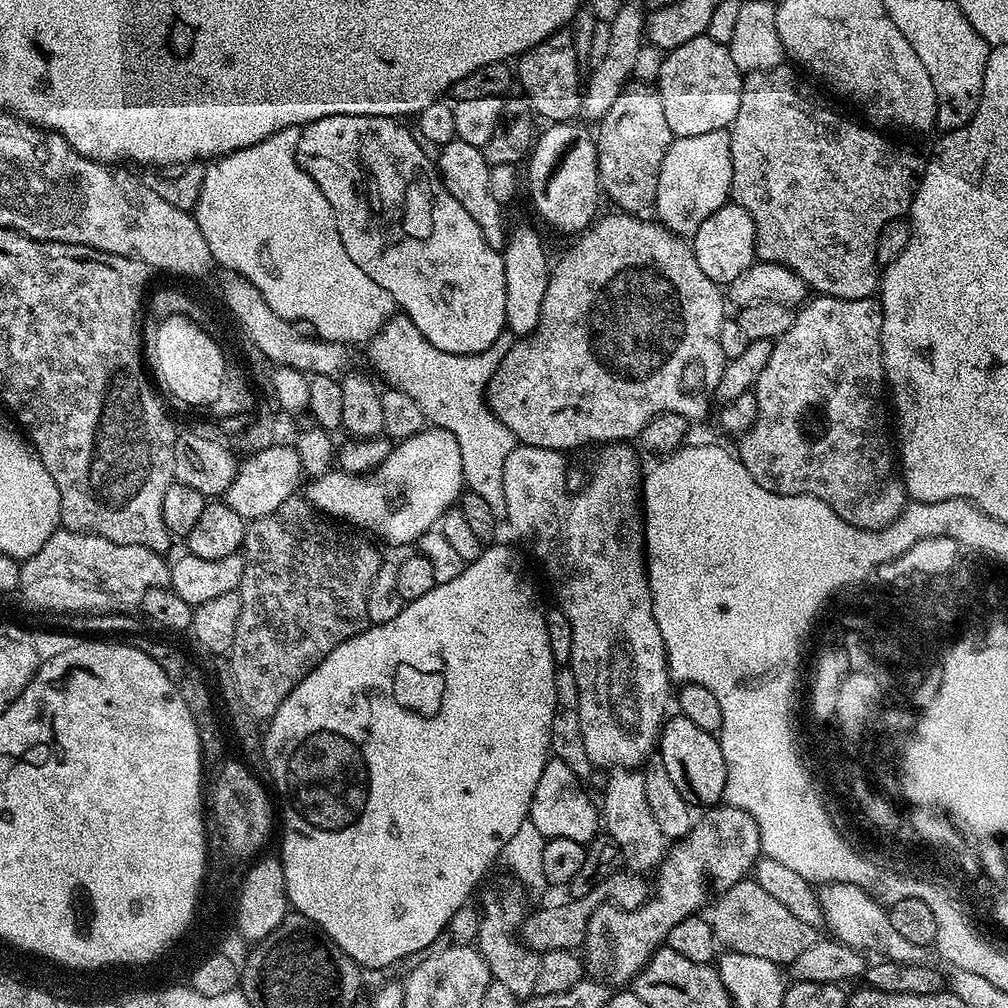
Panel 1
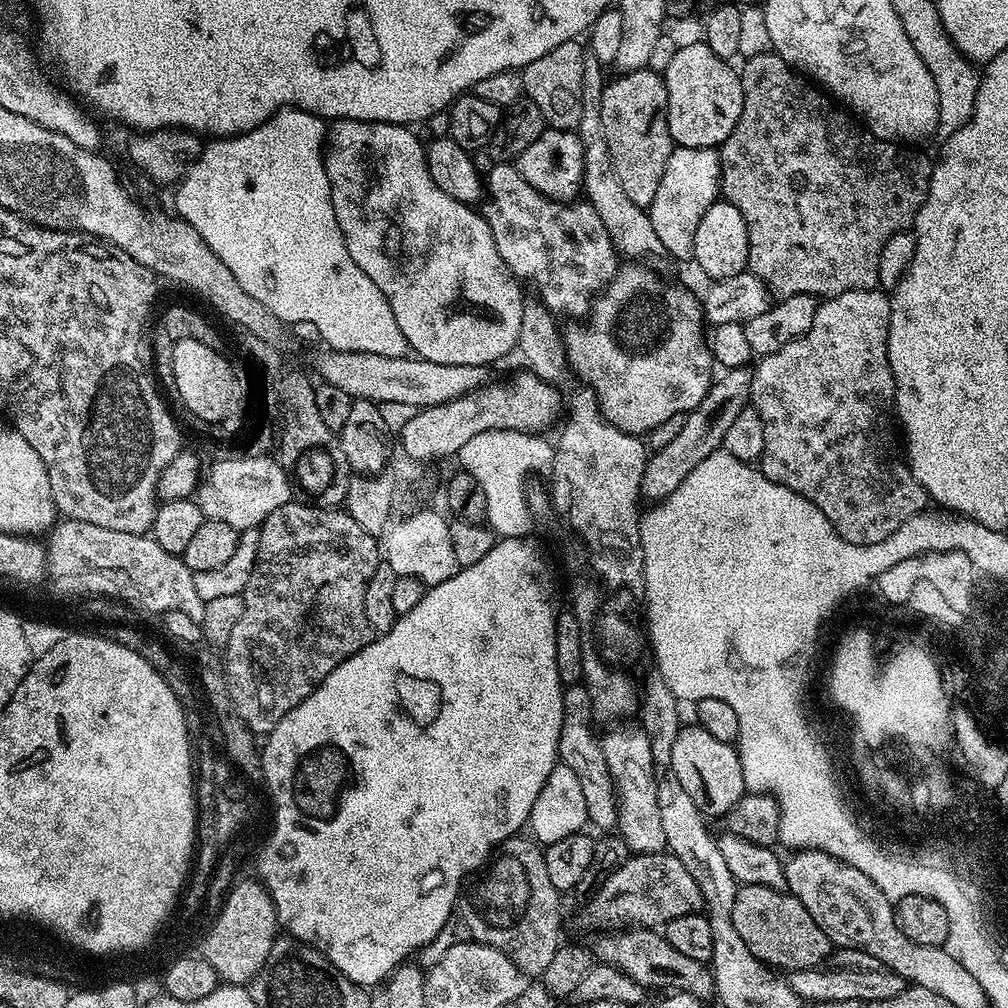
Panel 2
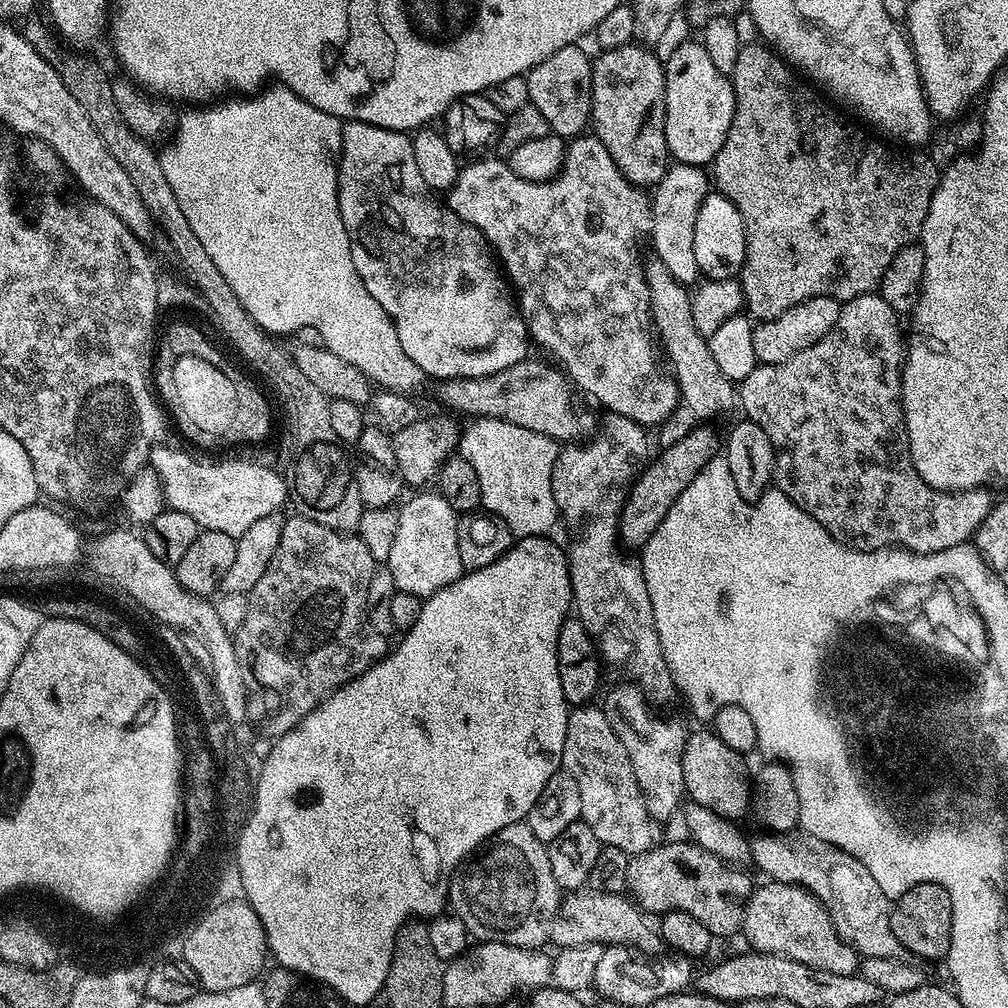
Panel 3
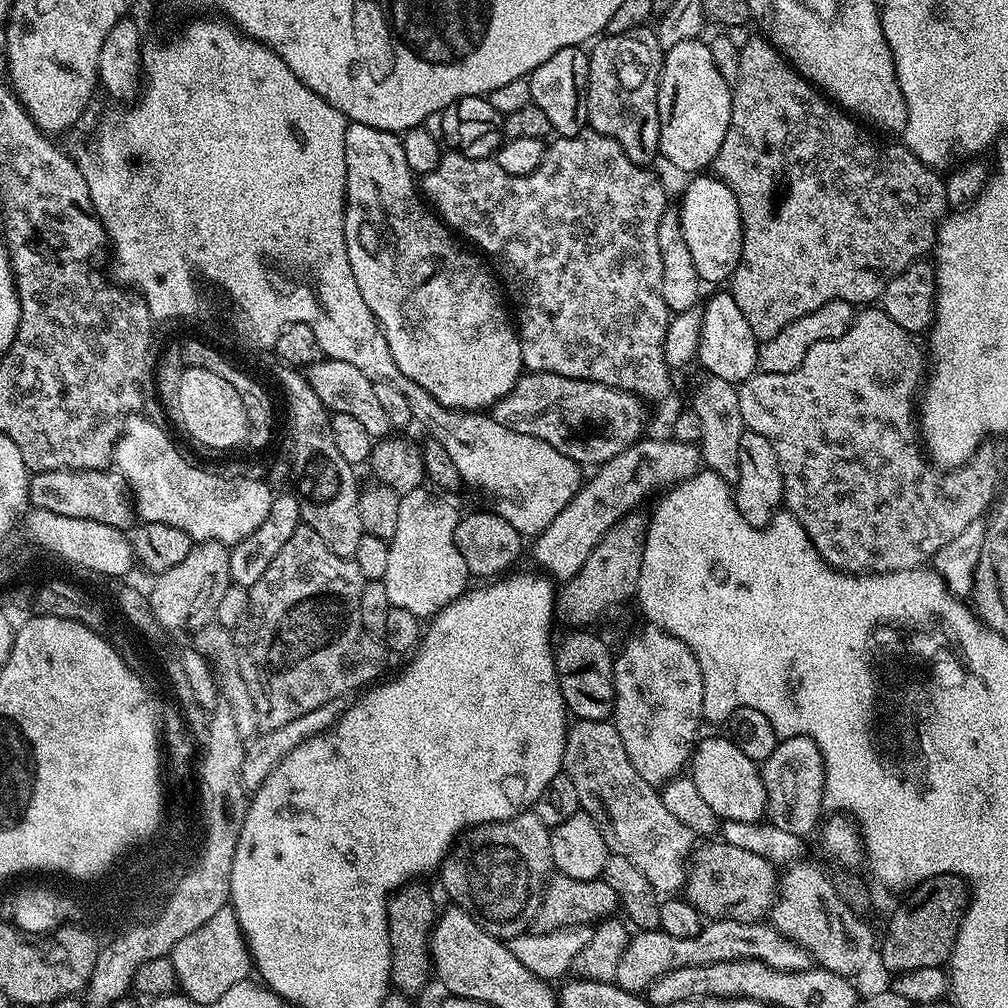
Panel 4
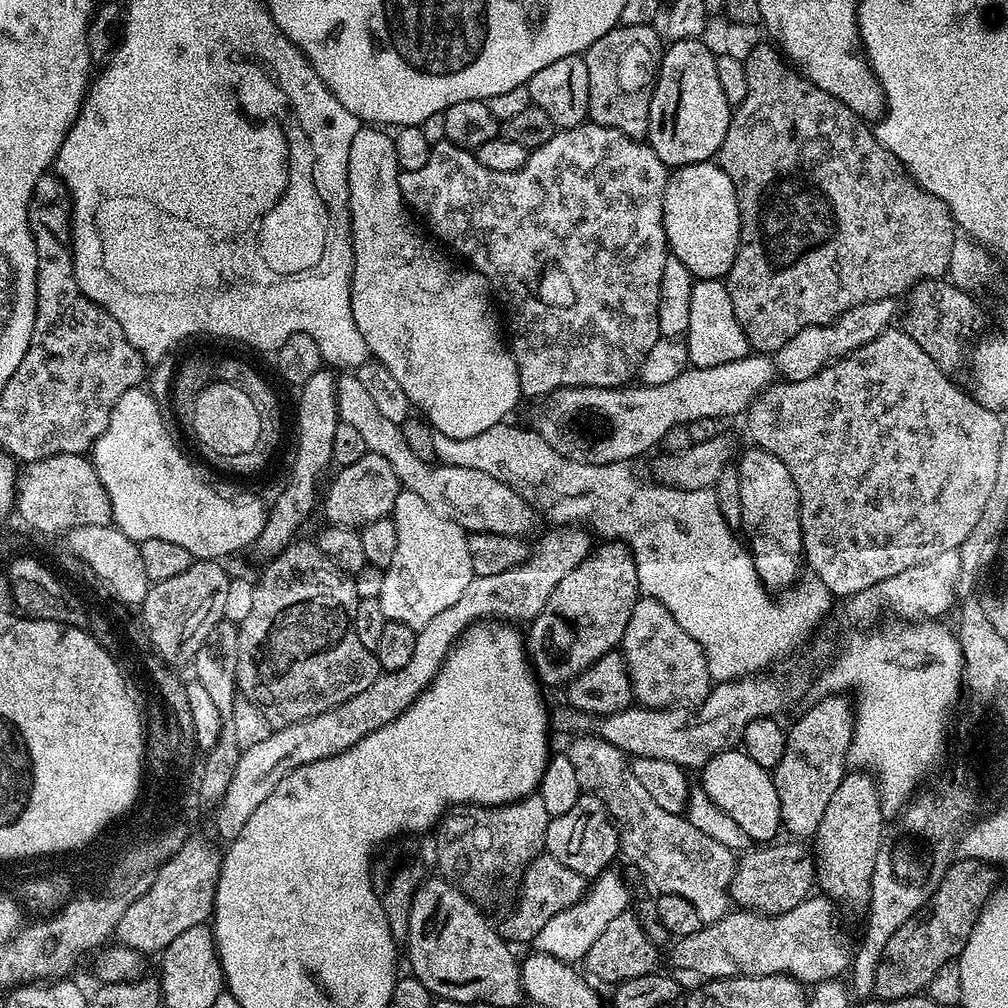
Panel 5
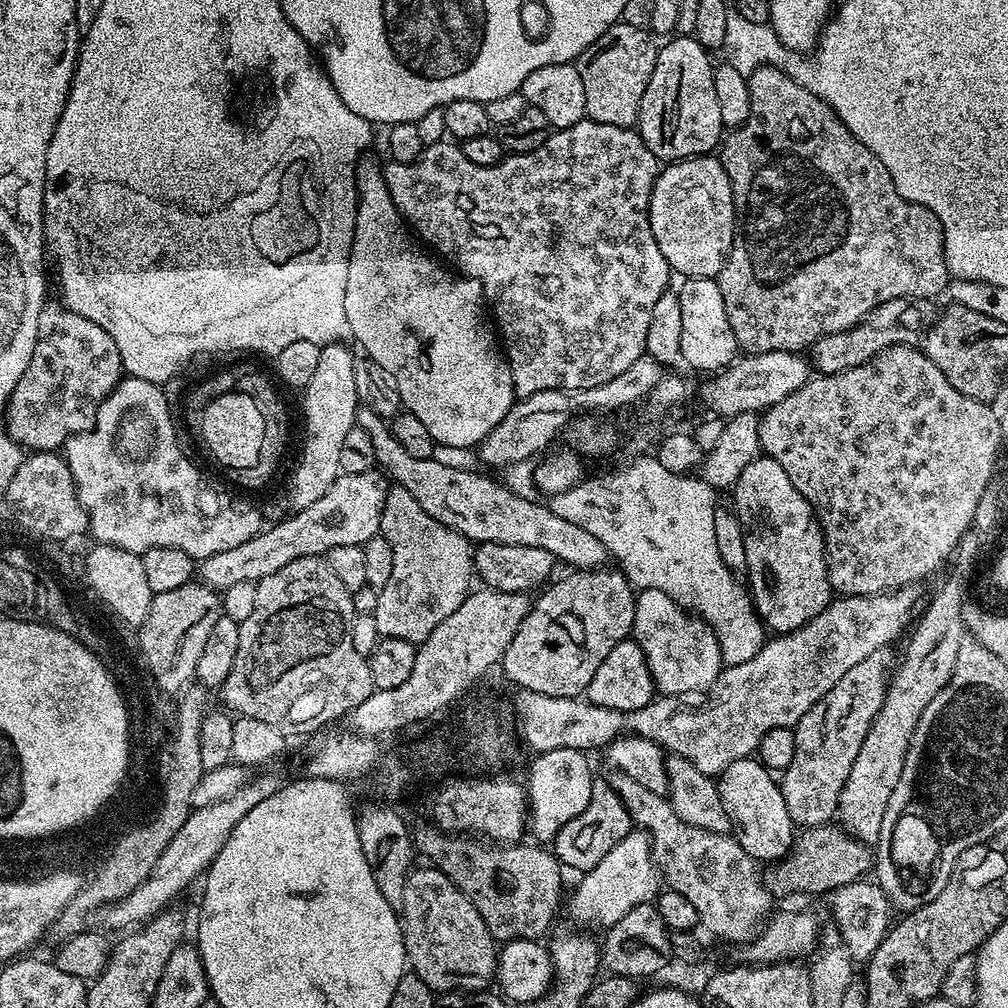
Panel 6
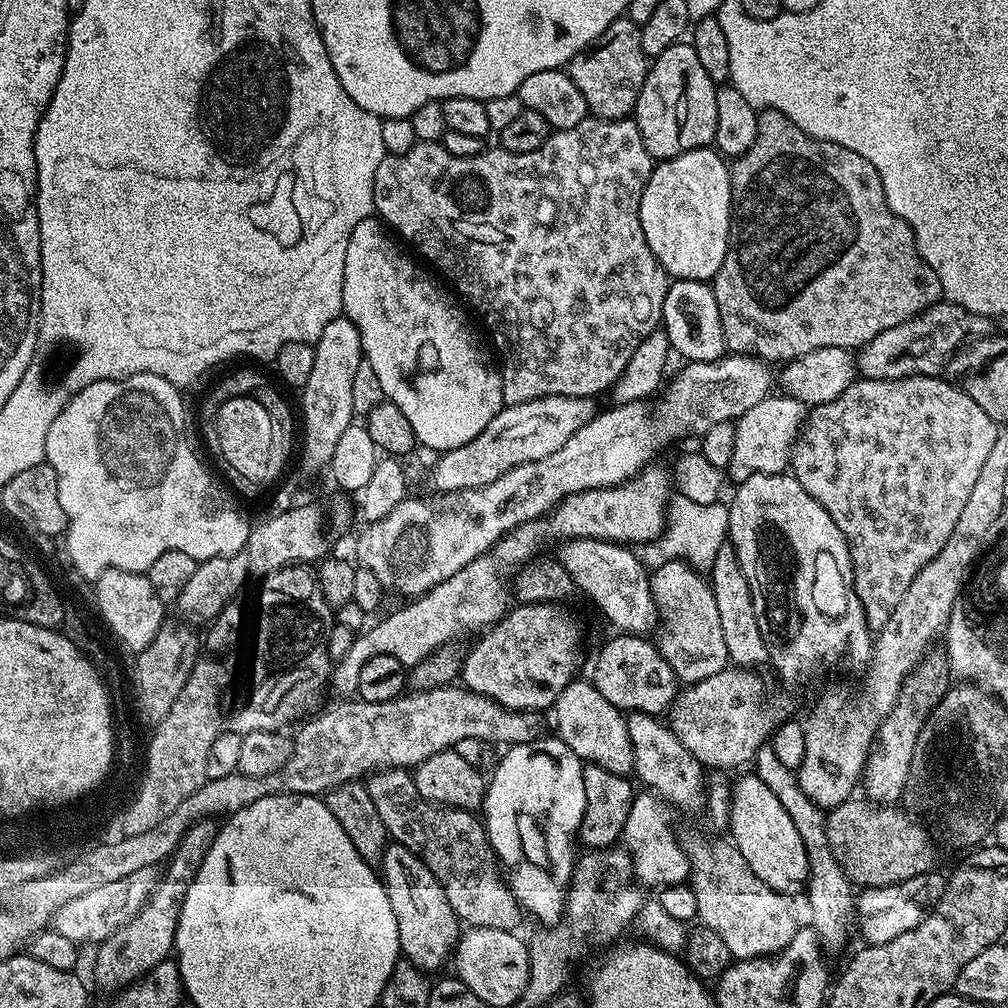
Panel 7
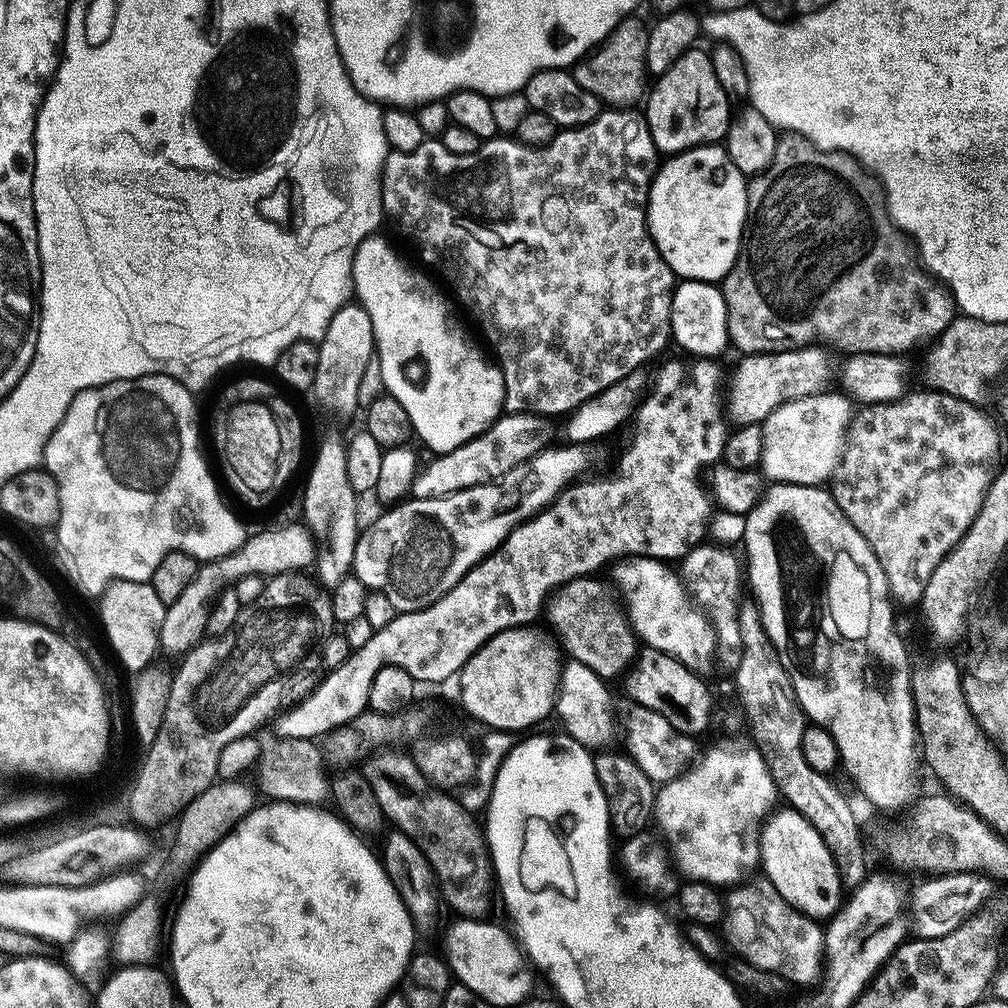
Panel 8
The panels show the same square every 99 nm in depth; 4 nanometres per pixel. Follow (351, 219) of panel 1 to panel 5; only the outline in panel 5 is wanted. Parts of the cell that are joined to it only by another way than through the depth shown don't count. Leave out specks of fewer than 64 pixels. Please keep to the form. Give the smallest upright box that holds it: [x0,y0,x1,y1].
[348,126,522,440]

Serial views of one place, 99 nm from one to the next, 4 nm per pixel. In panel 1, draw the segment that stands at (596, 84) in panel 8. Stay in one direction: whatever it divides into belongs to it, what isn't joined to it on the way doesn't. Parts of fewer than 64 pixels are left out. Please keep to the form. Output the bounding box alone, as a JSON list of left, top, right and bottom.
[594,82,674,214]

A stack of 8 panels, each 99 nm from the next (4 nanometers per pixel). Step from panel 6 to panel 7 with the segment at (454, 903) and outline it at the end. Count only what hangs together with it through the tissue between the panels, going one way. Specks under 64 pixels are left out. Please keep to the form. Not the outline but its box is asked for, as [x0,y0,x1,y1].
[382,842,462,974]

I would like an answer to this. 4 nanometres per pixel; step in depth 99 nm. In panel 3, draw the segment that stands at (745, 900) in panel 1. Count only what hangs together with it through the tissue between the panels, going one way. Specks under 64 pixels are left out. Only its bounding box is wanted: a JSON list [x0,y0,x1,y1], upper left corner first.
[742,882,861,975]

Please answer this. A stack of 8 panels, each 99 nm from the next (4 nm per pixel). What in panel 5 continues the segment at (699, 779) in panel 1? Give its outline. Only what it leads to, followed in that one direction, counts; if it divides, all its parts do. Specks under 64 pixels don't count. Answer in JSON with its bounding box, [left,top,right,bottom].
[702,750,781,842]

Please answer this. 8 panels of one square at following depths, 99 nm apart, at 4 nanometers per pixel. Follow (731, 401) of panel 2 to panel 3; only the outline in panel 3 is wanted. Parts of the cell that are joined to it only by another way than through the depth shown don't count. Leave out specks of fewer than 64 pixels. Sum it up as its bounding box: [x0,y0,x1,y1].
[619,425,719,549]

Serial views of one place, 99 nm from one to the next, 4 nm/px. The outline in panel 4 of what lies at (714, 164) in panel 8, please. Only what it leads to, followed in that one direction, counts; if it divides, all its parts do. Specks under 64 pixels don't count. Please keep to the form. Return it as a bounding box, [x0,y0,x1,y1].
[678,174,742,285]

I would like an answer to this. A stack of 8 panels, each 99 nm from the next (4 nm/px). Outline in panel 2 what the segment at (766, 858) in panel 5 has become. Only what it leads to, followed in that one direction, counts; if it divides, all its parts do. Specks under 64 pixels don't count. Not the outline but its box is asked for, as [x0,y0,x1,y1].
[580,850,704,930]

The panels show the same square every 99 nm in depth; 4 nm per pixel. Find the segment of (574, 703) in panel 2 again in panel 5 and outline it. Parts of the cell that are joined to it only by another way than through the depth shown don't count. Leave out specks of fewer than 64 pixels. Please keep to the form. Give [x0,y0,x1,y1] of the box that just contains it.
[566,736,737,924]

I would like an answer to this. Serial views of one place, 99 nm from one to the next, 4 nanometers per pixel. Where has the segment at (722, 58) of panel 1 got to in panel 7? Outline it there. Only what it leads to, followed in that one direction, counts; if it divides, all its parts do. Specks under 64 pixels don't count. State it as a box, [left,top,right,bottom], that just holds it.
[634,43,718,161]

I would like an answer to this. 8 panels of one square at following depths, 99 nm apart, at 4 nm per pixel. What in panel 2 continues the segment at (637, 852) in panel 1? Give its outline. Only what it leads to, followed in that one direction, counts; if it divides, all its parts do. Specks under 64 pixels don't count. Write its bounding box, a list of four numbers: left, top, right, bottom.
[600,726,666,854]

